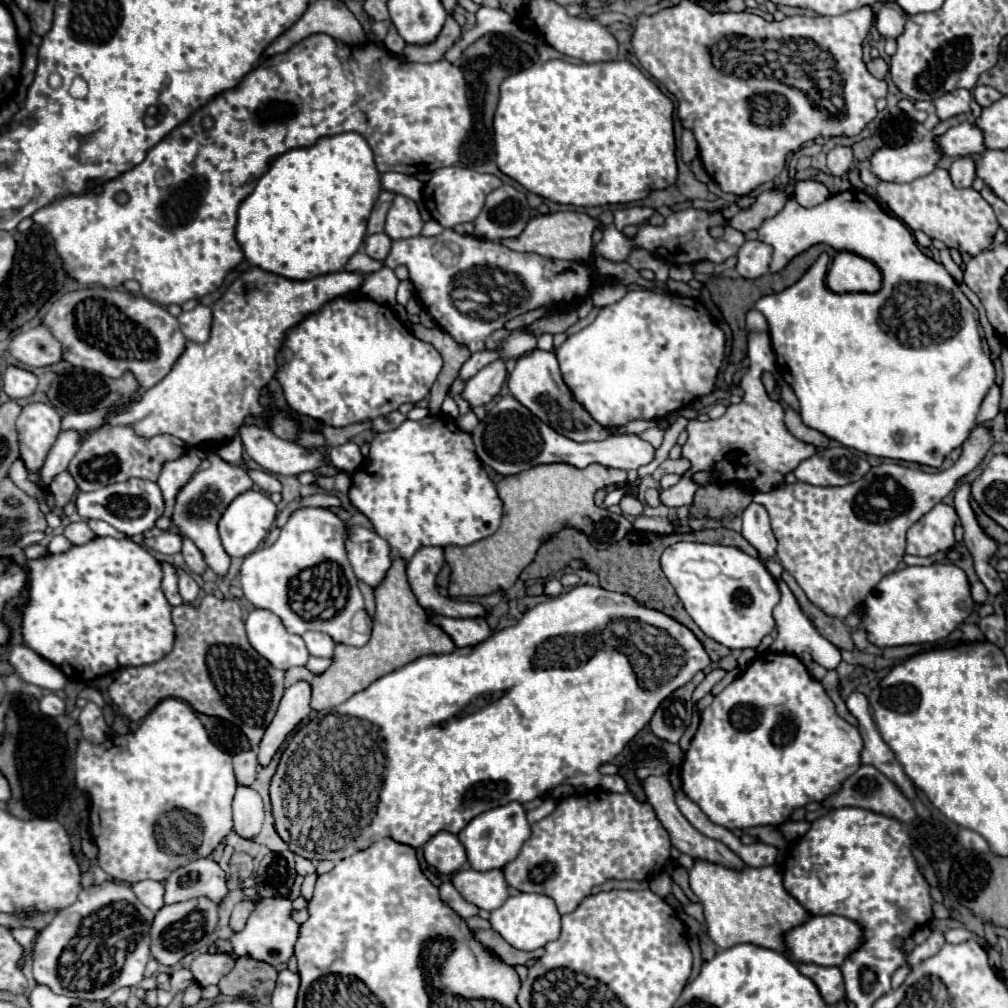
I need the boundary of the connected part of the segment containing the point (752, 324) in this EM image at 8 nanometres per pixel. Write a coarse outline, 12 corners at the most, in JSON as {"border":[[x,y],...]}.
{"border":[[757,309],[747,313],[749,331],[767,331],[767,319]]}

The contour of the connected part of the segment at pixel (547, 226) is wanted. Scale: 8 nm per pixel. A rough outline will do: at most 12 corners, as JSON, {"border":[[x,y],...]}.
{"border":[[585,213],[533,217],[515,251],[587,263],[591,233],[601,227]]}

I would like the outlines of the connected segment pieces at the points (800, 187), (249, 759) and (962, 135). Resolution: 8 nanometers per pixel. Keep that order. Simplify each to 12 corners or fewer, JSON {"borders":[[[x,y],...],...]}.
{"borders":[[[797,181],[795,199],[803,207],[827,201],[829,191],[817,181]],[[257,751],[233,755],[237,783],[251,785],[257,769]],[[973,123],[949,127],[935,139],[947,157],[981,155],[983,135]]]}

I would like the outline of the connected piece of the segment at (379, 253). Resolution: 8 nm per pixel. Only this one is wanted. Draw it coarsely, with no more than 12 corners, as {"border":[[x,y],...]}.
{"border":[[385,233],[369,235],[365,251],[369,257],[387,257],[391,239]]}

